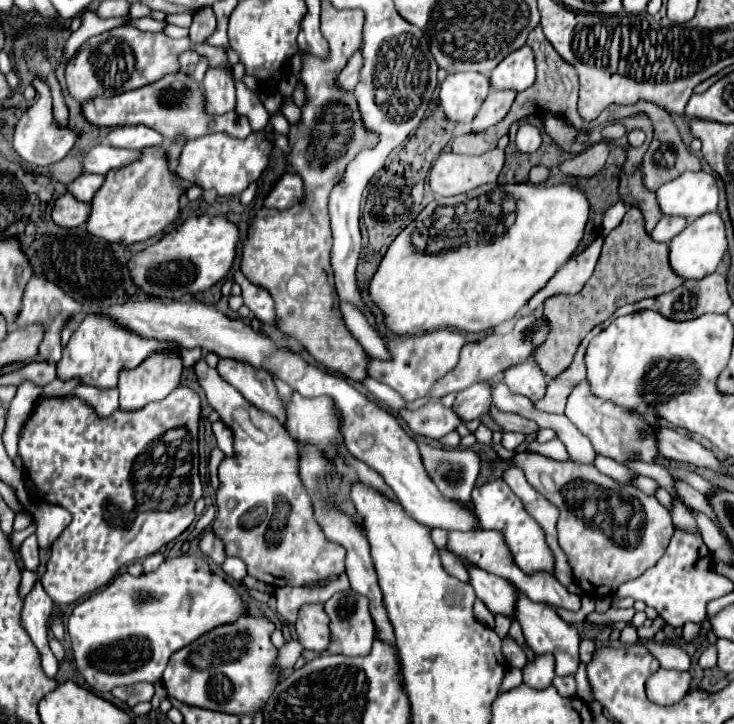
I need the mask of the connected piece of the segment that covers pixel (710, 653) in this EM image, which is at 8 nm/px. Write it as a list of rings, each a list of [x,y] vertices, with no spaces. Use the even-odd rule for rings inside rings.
[[[710,645],[710,647],[702,653],[702,657],[698,659],[698,665],[700,665],[702,669],[710,669],[710,667],[716,665],[716,647],[714,647],[714,645]]]

